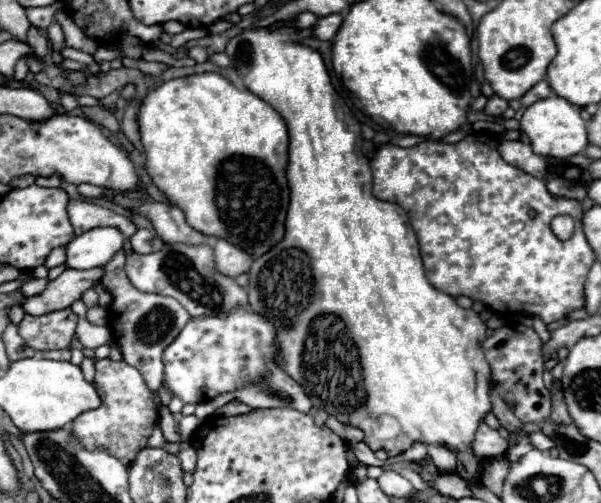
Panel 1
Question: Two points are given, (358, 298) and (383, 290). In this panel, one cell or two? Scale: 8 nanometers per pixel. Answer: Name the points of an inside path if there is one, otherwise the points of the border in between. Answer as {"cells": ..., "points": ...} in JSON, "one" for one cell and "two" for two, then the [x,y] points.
{"cells":"one","points":[[369,283]]}

